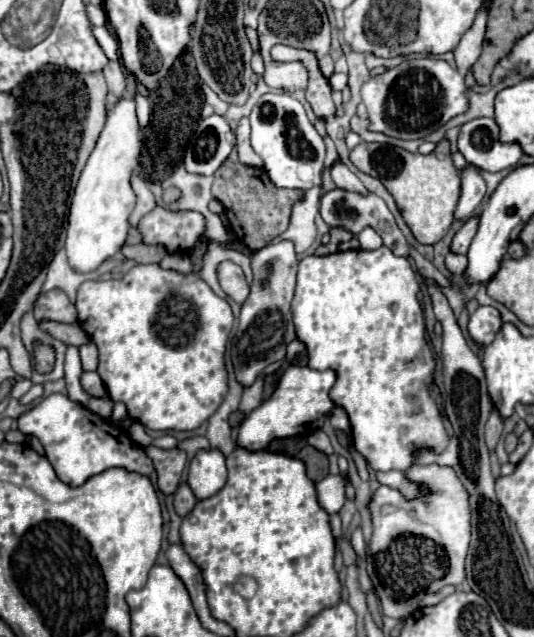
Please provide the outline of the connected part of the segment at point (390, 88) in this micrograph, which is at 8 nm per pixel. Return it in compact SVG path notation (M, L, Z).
M412 59L386 69L382 75L370 77L362 85L362 103L366 105L370 131L396 139L424 139L440 129L448 119L468 109L468 89L464 75L446 61Z

